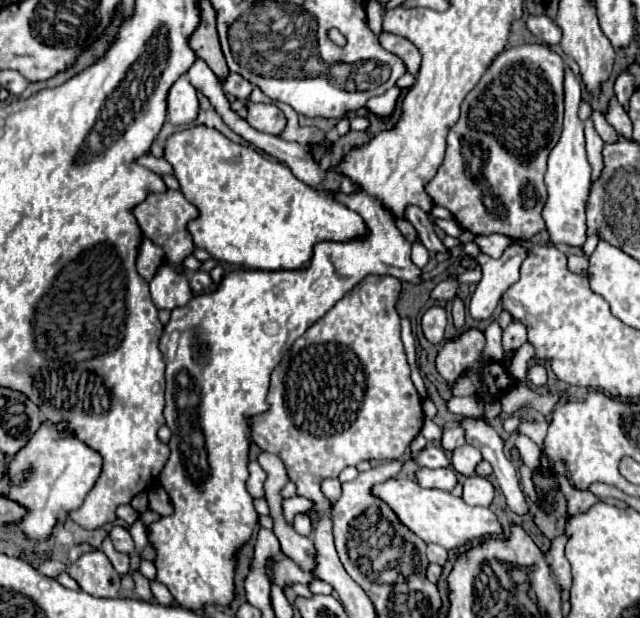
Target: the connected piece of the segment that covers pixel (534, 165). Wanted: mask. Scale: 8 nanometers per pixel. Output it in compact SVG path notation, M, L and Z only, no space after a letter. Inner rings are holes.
M522 44L522 46L516 46L516 48L510 48L510 50L502 52L492 62L492 66L486 70L486 74L480 78L480 82L476 84L476 88L462 100L460 120L448 132L448 146L446 146L444 162L438 168L436 176L426 184L426 192L430 194L430 198L434 200L436 206L442 206L442 208L446 208L446 210L452 212L454 214L454 220L464 230L470 230L476 236L498 232L498 234L504 234L504 236L514 238L514 240L528 240L530 236L534 236L534 234L538 234L538 232L544 230L542 208L544 208L546 196L548 196L546 194L546 186L544 186L544 172L546 172L548 154L558 144L558 138L562 134L562 114L564 114L564 90L562 90L562 82L564 82L564 70L566 70L564 60L558 54L554 54L548 46L544 46L544 44Z

